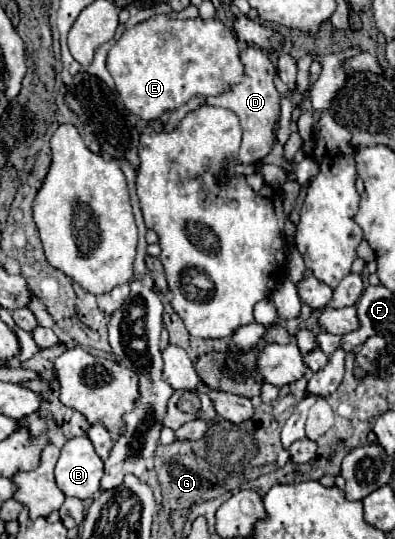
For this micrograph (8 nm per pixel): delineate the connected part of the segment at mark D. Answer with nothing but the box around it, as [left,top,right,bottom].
[207,46,279,164]

